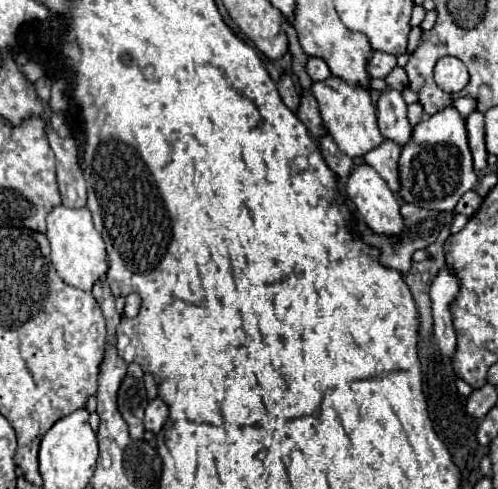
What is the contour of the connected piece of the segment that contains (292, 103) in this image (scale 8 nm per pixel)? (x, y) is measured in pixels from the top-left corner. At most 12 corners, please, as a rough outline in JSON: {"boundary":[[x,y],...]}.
{"boundary":[[289,74],[279,80],[287,108],[297,110],[299,92]]}

